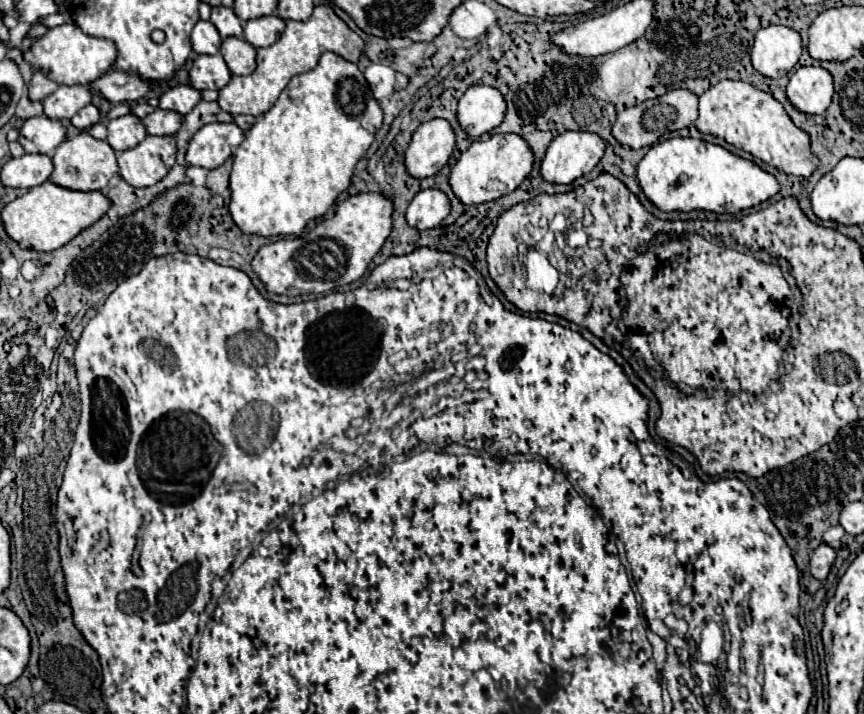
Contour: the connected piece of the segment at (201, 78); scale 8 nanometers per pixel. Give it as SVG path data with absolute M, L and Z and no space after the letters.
M221 54L197 56L191 64L189 76L191 86L197 90L221 90L231 80L231 70Z

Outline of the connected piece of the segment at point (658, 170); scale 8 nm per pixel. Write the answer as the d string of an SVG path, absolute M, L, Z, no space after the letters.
M669 138L657 142L637 164L637 178L645 196L663 212L711 210L717 214L735 214L779 192L777 178L761 170L755 162L739 158L719 144L697 138Z

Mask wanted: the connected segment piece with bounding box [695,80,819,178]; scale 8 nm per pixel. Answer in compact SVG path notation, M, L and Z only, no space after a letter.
M721 80L719 84L711 86L699 98L699 118L695 126L699 132L715 134L785 174L809 178L819 164L811 152L809 134L791 122L783 104L771 94L741 80Z

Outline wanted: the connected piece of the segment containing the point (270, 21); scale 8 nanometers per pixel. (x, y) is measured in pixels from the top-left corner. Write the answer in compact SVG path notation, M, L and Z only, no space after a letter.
M271 14L271 16L261 16L255 20L249 20L245 24L245 40L253 44L255 48L271 46L279 40L279 36L285 30L285 20Z

